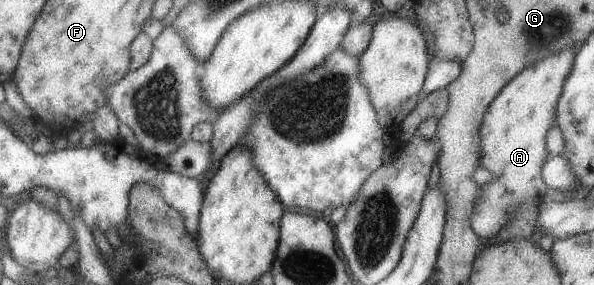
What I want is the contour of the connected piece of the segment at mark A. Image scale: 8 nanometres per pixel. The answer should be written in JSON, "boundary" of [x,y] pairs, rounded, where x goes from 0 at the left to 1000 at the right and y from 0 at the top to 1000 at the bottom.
{"boundary":[[[951,168],[939,189],[887,232],[847,305],[820,379],[808,446],[808,579],[830,607],[830,628],[806,653],[808,681],[795,733],[793,796],[806,832],[832,835],[862,765],[869,761],[872,733],[880,716],[897,709],[909,719],[919,698],[918,674],[924,656],[912,618],[914,568],[926,537],[919,512],[919,474],[926,446],[936,432],[939,354],[951,281],[965,242],[970,179]]]}

